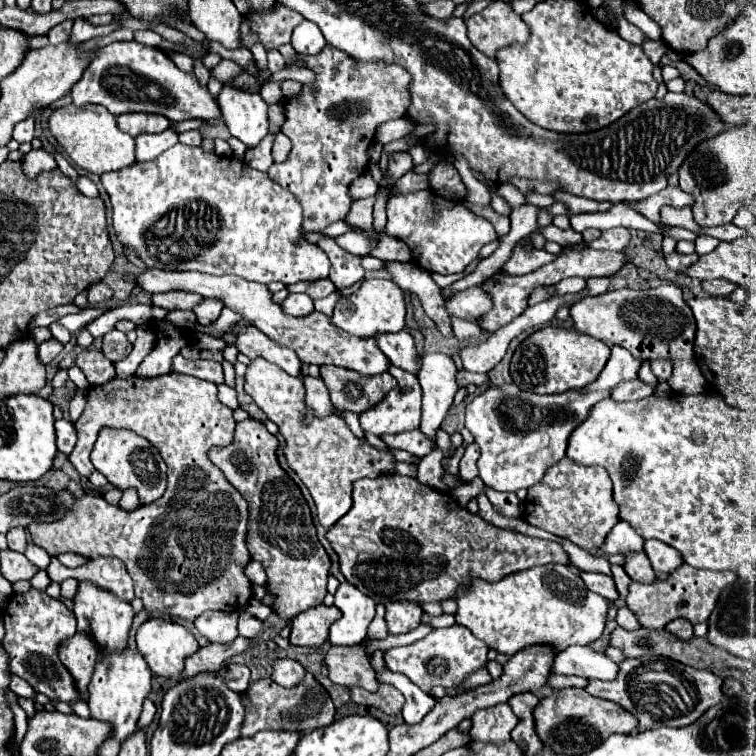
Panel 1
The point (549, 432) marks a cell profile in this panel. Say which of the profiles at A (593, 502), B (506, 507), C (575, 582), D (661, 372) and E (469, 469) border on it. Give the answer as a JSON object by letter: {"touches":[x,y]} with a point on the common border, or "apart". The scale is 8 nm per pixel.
{"A":{"touches":[545,471]},"B":{"touches":[500,491]},"C":"apart","D":"apart","E":{"touches":[477,457]}}

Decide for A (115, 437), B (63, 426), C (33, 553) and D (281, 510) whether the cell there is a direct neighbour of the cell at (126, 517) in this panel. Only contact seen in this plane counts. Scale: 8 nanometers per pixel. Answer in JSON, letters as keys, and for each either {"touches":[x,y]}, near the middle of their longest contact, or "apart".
{"A":{"touches":[149,444]},"B":{"touches":[76,440]},"C":{"touches":[43,548]},"D":{"touches":[233,486]}}

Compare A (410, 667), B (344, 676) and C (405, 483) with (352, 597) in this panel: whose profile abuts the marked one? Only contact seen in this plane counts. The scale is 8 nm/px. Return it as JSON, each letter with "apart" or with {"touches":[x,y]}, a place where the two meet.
{"A":"apart","B":{"touches":[347,645]},"C":{"touches":[361,591]}}

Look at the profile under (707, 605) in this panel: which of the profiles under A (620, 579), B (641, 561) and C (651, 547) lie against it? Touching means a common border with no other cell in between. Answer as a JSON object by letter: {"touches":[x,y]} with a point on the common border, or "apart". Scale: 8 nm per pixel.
{"A":{"touches":[627,590]},"B":{"touches":[644,583]},"C":{"touches":[676,569]}}

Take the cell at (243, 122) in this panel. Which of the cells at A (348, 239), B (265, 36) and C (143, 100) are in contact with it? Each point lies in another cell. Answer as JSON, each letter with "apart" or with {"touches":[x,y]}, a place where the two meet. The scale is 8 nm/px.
{"A":"apart","B":"apart","C":{"touches":[219,108]}}

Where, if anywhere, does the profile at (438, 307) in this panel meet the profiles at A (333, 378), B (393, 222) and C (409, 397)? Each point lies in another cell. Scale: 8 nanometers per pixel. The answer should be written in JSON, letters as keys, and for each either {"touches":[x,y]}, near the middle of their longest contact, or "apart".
{"A":"apart","B":{"touches":[421,267]},"C":"apart"}

